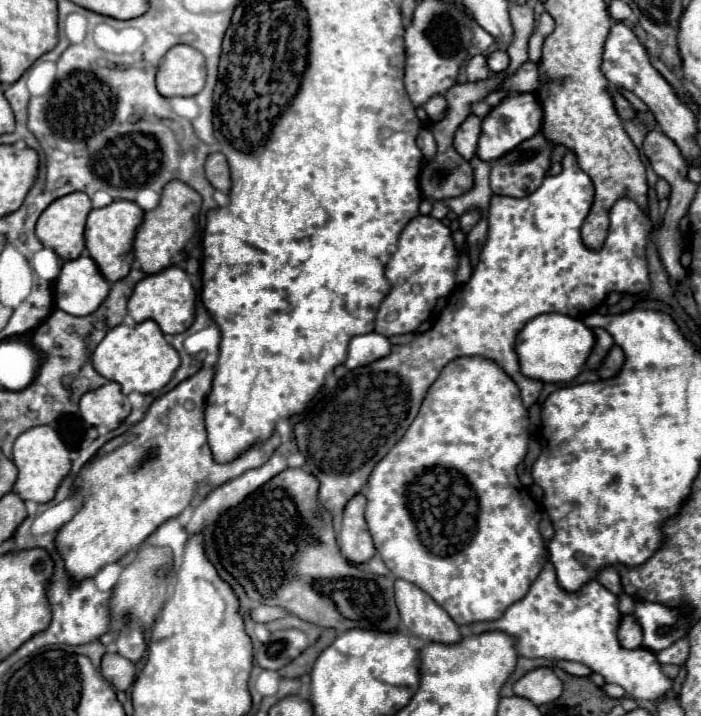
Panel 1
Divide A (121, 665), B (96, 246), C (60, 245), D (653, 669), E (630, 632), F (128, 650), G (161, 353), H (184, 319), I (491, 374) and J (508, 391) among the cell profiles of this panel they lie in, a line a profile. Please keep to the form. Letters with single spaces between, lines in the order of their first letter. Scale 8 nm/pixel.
A
B
C
D
E
F
G
H
I J

